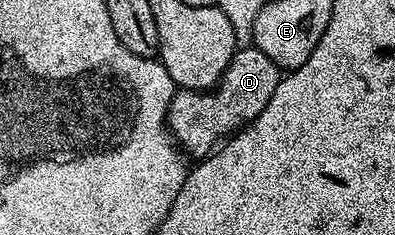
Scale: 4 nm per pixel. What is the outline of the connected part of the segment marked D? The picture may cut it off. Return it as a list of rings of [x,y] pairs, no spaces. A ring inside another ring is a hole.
[[[252,47],[238,48],[221,80],[212,89],[178,88],[174,92],[167,114],[167,128],[173,140],[190,158],[209,156],[218,142],[245,128],[259,116],[271,95],[275,95],[275,87],[282,76],[282,70],[271,63],[263,51]]]

